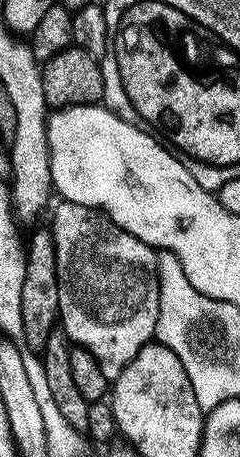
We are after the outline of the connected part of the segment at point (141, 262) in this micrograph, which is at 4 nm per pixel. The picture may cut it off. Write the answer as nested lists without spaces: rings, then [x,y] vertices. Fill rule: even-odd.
[[[60,201],[58,205],[54,207],[55,223],[50,223],[49,229],[57,248],[61,329],[76,347],[88,350],[96,358],[109,382],[114,384],[138,353],[156,341],[161,316],[159,254],[155,247],[137,240],[137,236],[122,230],[98,210],[72,202]]]

